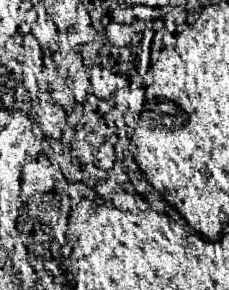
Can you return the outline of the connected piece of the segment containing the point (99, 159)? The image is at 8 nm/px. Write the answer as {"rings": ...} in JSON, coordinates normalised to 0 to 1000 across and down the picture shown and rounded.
{"rings":[[[450,479],[450,486],[432,493],[415,534],[406,534],[406,562],[415,562],[432,583],[476,583],[493,555],[502,555],[502,521],[493,521],[485,493]]]}

